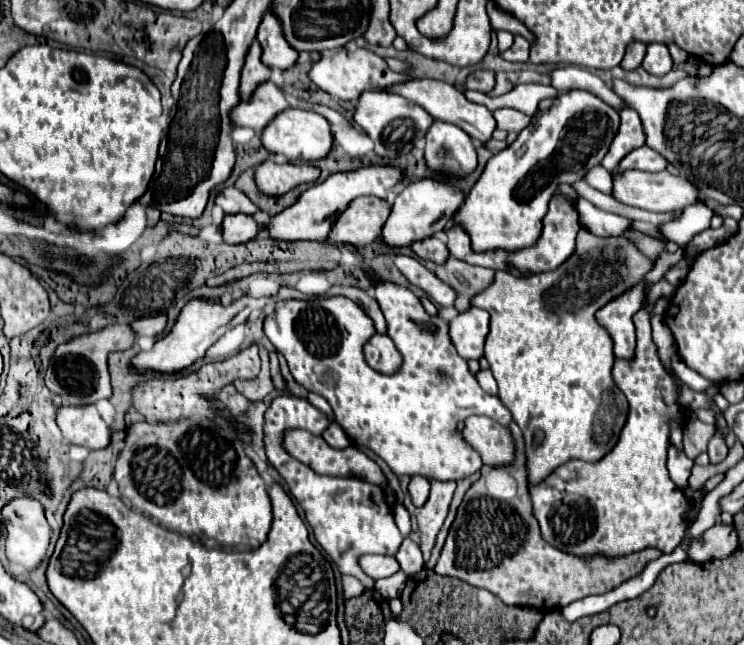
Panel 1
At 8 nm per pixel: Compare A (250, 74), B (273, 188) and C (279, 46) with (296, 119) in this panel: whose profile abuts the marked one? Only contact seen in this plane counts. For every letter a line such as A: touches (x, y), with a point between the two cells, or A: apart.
A: apart
B: touches (290, 161)
C: apart

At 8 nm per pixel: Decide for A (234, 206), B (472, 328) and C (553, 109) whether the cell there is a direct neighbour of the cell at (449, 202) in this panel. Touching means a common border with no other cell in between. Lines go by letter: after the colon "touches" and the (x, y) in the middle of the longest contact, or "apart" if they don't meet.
A: apart
B: apart
C: touches (458, 209)

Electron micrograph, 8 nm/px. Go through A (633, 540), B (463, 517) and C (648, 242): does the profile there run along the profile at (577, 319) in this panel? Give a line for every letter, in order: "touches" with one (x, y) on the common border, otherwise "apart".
A: touches (615, 443)
B: touches (525, 459)
C: touches (637, 249)

